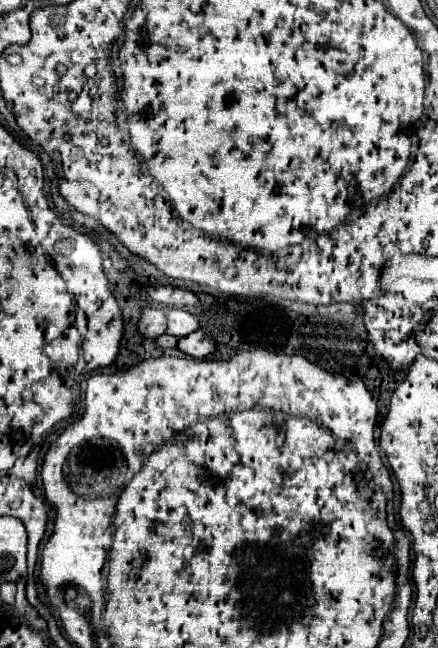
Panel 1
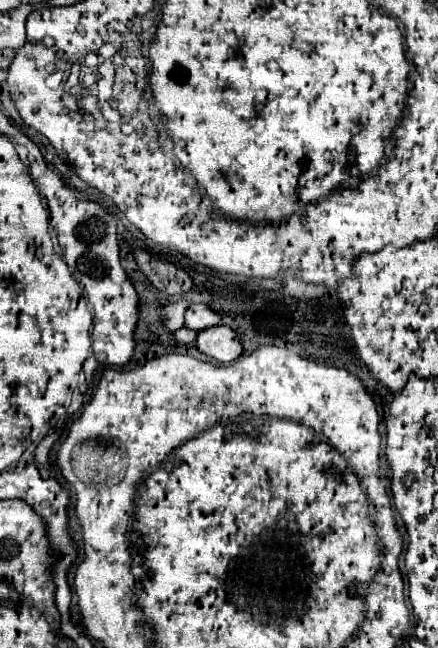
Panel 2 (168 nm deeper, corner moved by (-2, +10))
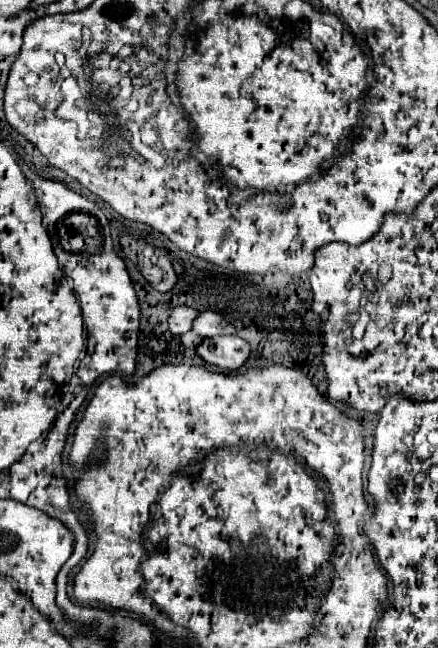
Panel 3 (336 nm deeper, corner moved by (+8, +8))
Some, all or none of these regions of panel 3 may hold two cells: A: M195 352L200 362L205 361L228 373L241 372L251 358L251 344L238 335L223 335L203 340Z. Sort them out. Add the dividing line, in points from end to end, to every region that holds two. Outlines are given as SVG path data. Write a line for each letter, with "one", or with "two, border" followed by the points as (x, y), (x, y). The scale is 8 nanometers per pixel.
A: one

